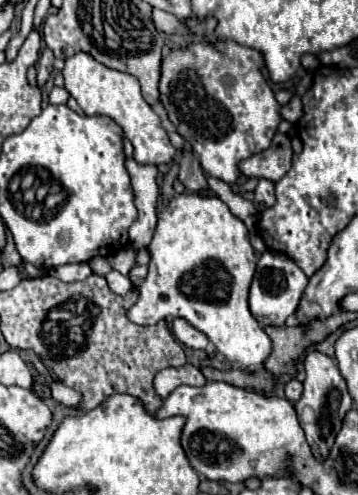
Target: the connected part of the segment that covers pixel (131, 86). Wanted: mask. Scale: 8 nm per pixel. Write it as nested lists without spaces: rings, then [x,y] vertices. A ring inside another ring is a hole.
[[[84,51],[66,59],[62,75],[66,81],[66,91],[78,101],[80,109],[86,115],[108,115],[124,129],[126,137],[134,145],[134,159],[138,163],[158,165],[158,163],[170,163],[174,159],[176,149],[172,147],[166,129],[162,127],[162,119],[144,101],[138,79],[134,75],[110,69]]]

